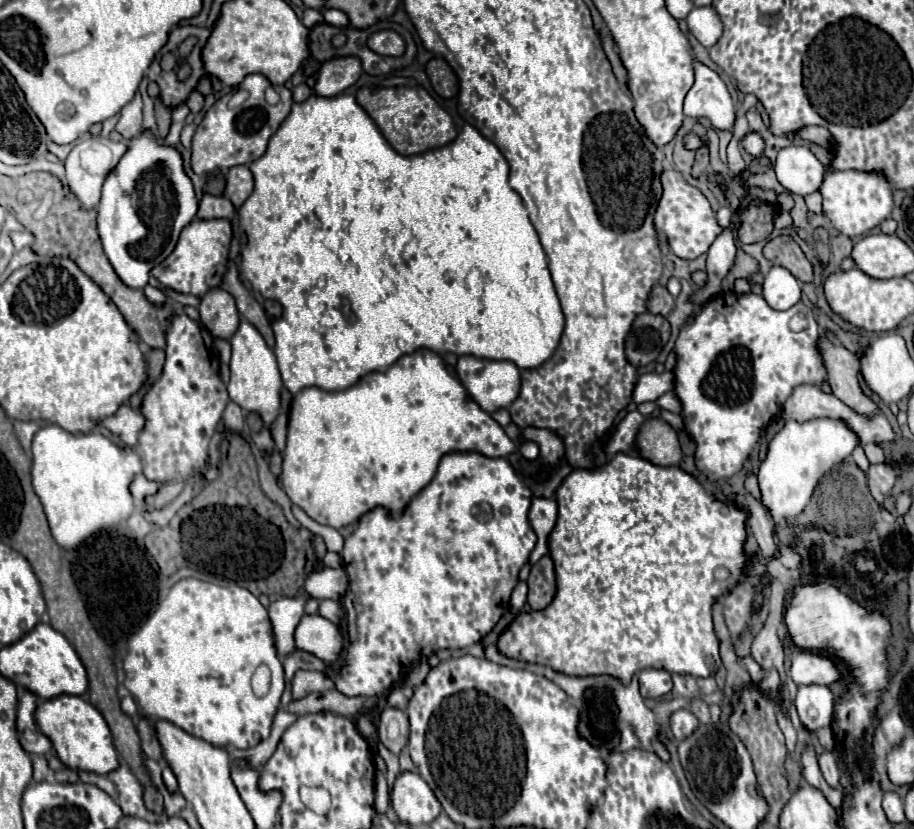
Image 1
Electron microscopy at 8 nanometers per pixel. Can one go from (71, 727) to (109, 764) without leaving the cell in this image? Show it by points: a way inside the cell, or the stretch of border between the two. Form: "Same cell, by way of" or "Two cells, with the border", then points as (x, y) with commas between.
Same cell, by way of (71, 732), (100, 763)

